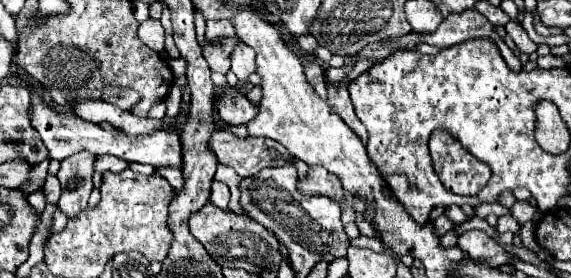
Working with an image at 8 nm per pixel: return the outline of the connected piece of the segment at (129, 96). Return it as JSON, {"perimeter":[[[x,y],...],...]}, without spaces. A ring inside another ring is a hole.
{"perimeter":[[[112,85],[112,87],[104,89],[102,101],[108,101],[108,103],[112,103],[124,111],[132,111],[132,105],[140,101],[140,93],[136,93],[134,89],[124,89],[124,87]]]}

